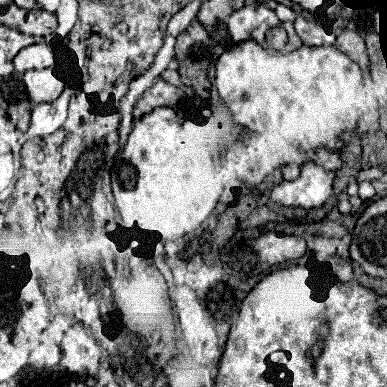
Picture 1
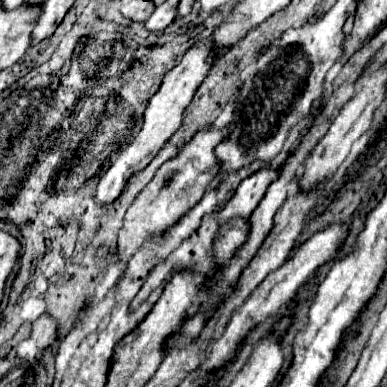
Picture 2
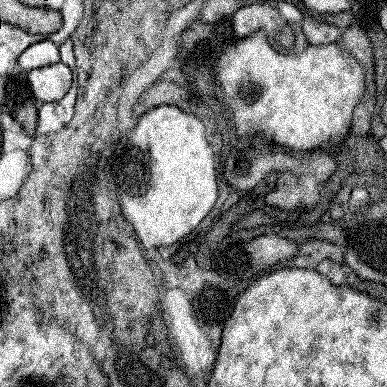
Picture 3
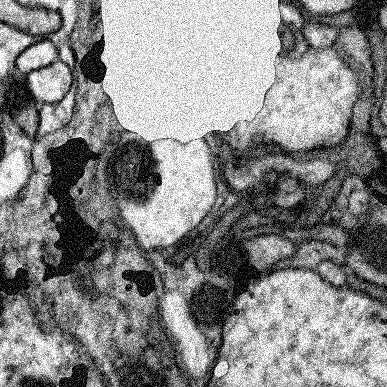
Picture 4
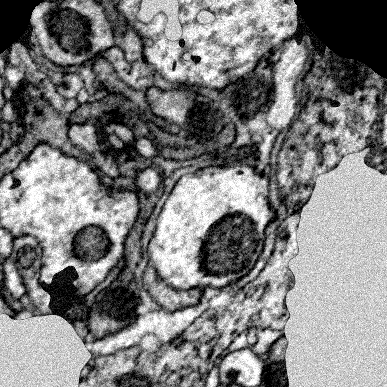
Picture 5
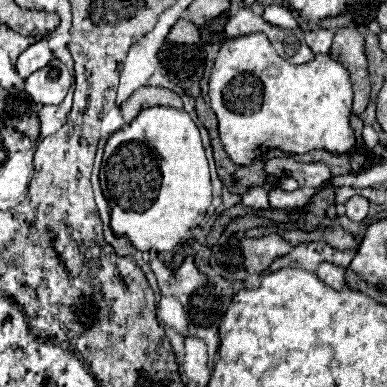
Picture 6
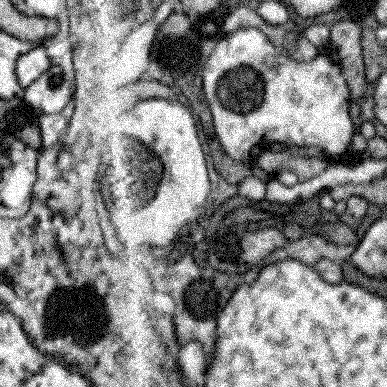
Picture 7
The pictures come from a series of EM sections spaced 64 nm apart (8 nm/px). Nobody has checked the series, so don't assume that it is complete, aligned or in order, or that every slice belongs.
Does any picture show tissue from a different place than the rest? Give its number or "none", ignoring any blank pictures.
2

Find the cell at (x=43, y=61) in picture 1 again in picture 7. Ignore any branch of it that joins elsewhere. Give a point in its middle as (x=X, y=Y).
(x=32, y=66)

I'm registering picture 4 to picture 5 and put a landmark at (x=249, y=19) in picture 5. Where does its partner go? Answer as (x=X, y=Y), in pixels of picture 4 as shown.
(x=255, y=366)

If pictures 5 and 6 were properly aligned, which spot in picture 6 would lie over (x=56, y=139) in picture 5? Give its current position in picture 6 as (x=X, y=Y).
(x=336, y=154)

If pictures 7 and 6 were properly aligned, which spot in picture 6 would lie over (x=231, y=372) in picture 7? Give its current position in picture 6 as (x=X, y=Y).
(x=232, y=379)

